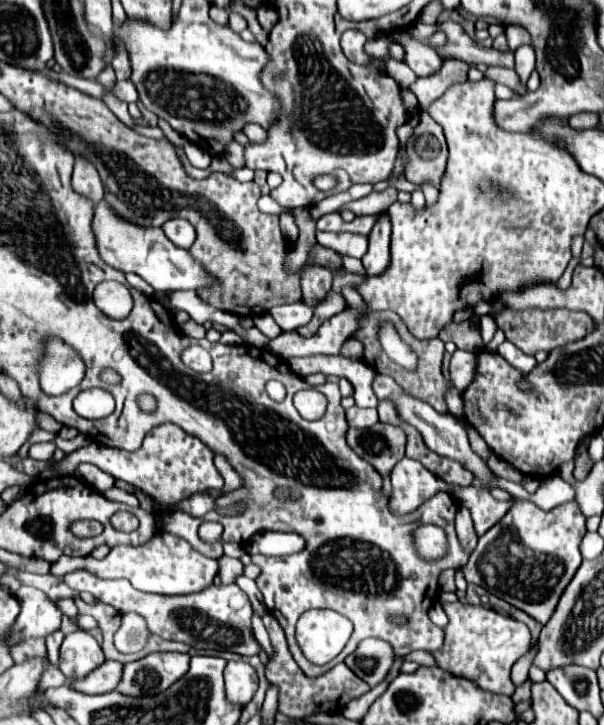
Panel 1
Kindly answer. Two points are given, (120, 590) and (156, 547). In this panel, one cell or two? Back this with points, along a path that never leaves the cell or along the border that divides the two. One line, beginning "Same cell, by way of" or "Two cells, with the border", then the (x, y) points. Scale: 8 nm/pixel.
Two cells, with the border (69, 573), (86, 570), (100, 579), (126, 580), (132, 584), (134, 589), (146, 593), (160, 595), (190, 593)

